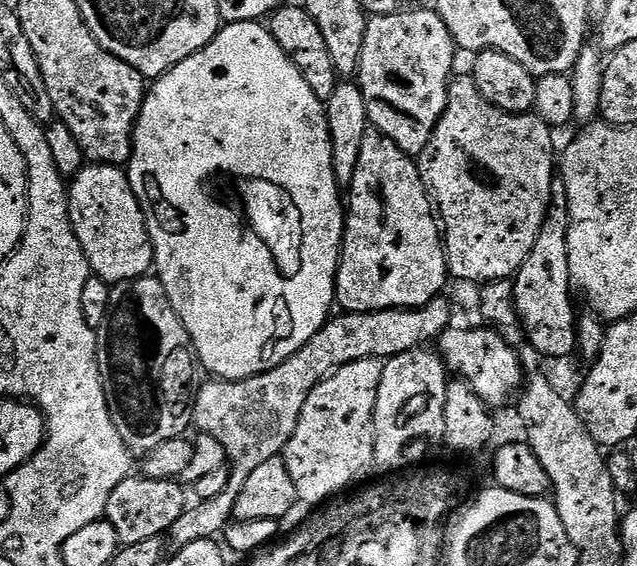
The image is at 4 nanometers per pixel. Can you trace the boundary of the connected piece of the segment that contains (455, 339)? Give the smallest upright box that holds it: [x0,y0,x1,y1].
[439,328,523,408]

